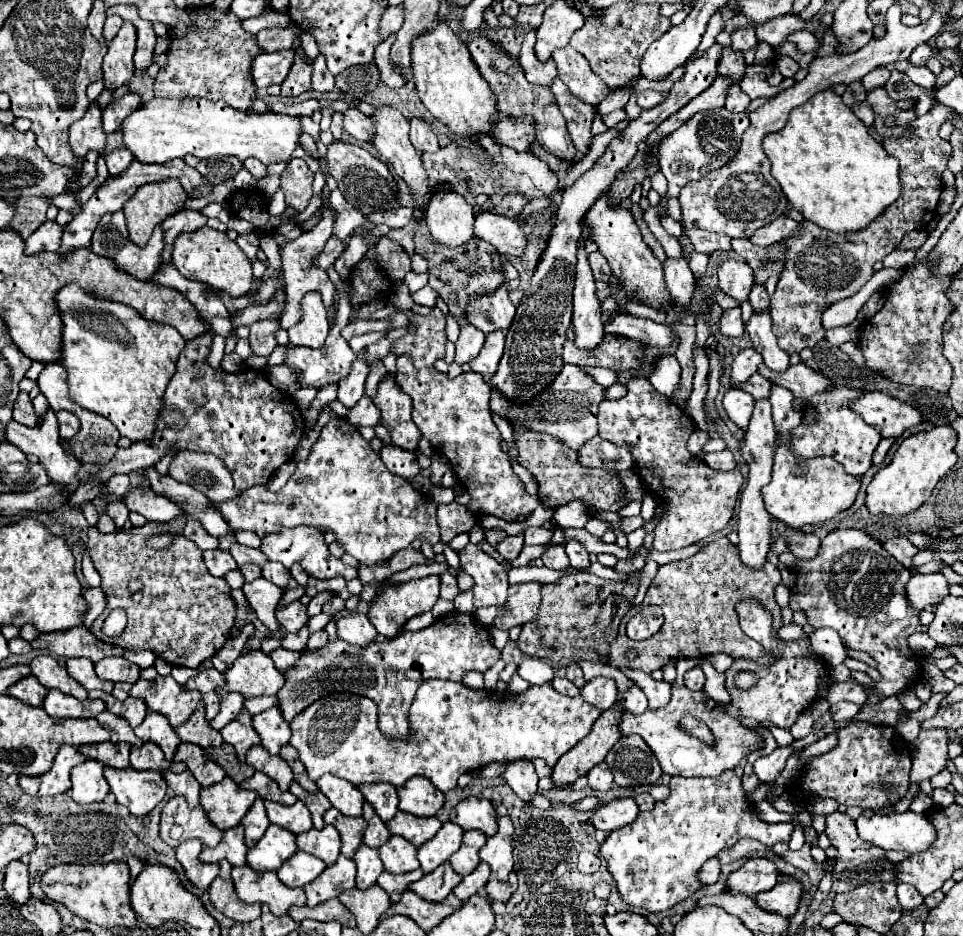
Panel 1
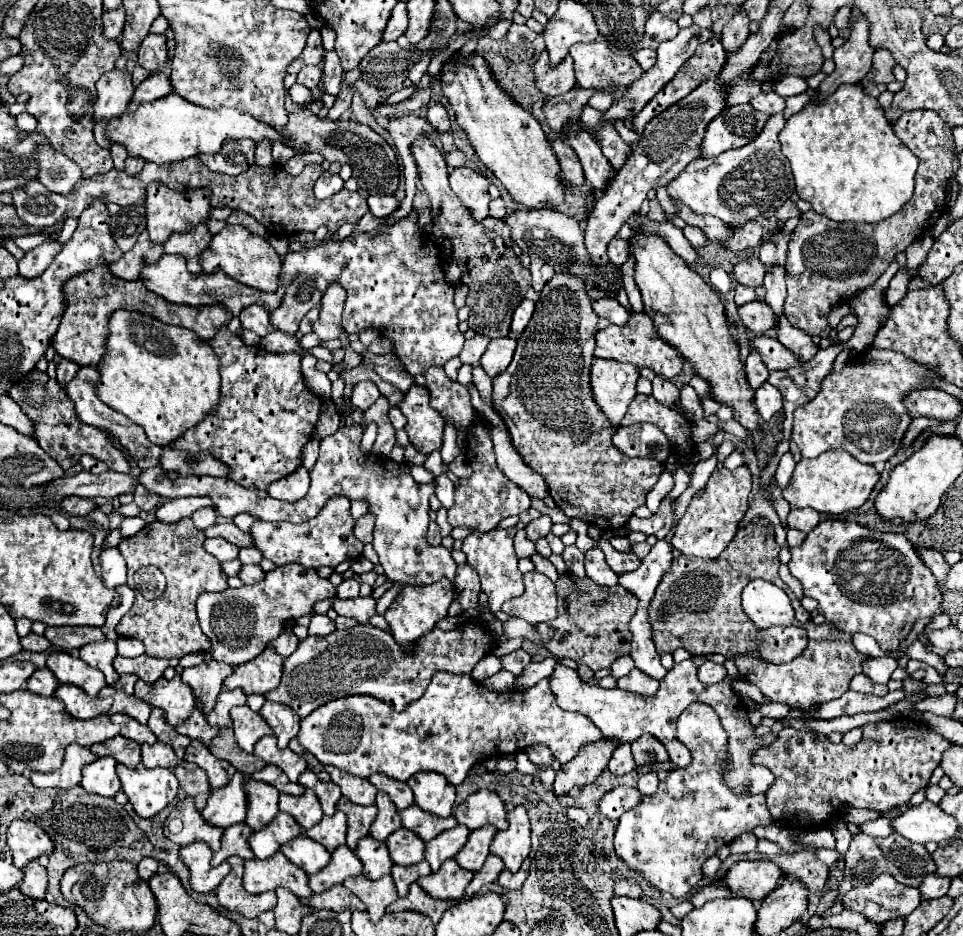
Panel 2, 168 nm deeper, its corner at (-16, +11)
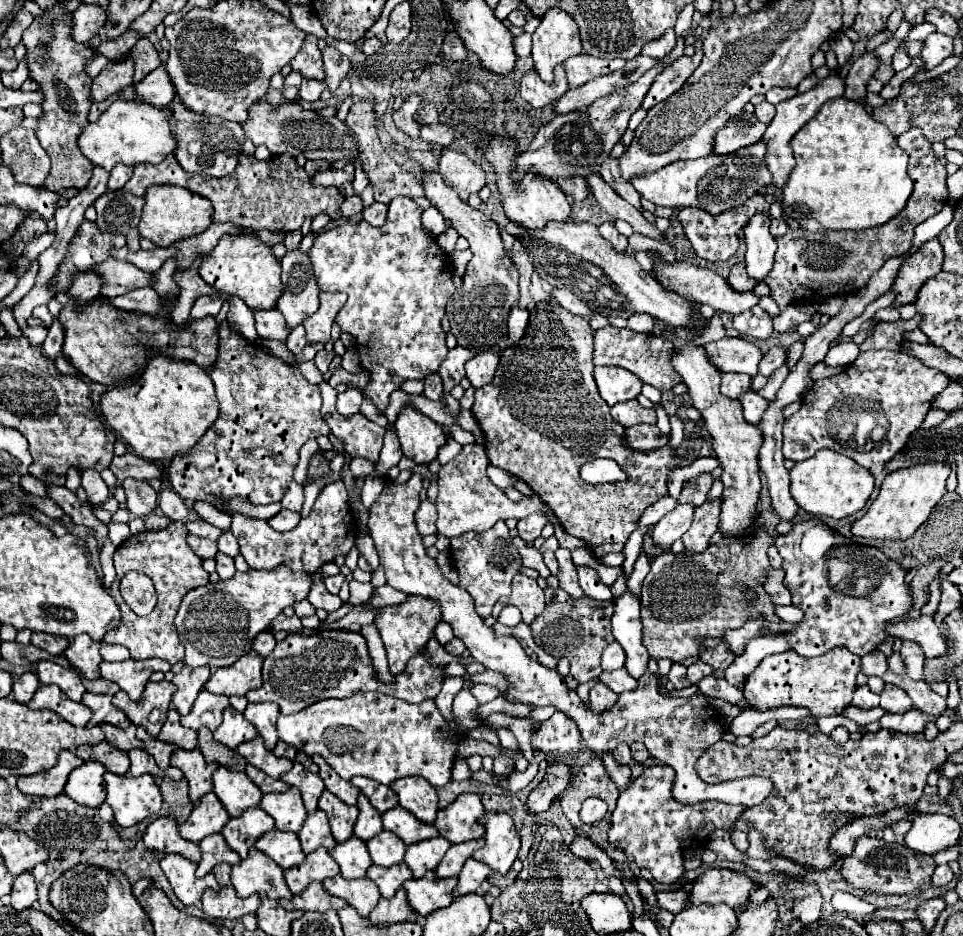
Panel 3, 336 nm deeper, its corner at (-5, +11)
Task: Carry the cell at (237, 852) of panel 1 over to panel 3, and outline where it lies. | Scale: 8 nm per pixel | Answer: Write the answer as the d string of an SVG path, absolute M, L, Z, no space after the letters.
M211 834L205 840L201 840L201 862L197 866L197 876L205 876L219 862L237 864L241 862L241 858L225 844L223 834Z

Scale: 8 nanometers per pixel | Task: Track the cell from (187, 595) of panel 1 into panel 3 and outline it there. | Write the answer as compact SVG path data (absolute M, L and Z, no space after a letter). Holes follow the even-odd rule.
M171 522L167 528L163 530L147 530L141 534L133 534L129 536L117 550L115 550L115 570L117 570L117 578L111 586L111 596L117 600L119 610L121 610L121 620L119 624L109 630L105 634L105 642L107 644L121 644L125 648L129 648L131 658L133 660L147 660L147 658L163 658L169 664L175 664L179 660L183 660L183 644L179 640L177 628L175 628L175 614L177 608L183 600L183 596L197 588L197 586L205 586L209 582L209 574L203 570L201 566L201 558L193 554L193 550L187 544L187 528L183 522ZM129 570L137 570L147 574L157 590L157 606L149 616L137 616L127 602L123 600L121 592L119 592L119 582L121 578L129 572Z

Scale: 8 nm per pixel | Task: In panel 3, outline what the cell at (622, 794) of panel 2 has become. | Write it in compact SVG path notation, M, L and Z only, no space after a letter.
M587 798L583 802L583 808L581 808L581 820L585 824L593 824L601 818L605 818L607 814L607 802L601 800L601 798Z

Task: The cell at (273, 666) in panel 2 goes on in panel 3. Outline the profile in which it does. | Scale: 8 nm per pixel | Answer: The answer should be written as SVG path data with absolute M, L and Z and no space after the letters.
M251 650L233 666L215 670L205 684L205 690L225 696L245 696L249 690L261 688L261 666L263 658Z

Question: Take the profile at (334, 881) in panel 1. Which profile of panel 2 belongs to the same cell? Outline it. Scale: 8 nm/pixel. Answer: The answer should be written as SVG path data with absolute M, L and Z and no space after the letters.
M344 844L332 852L332 860L316 874L308 878L308 886L314 894L322 894L334 884L344 882L348 876L360 876L362 874L362 862L354 856L354 852Z

